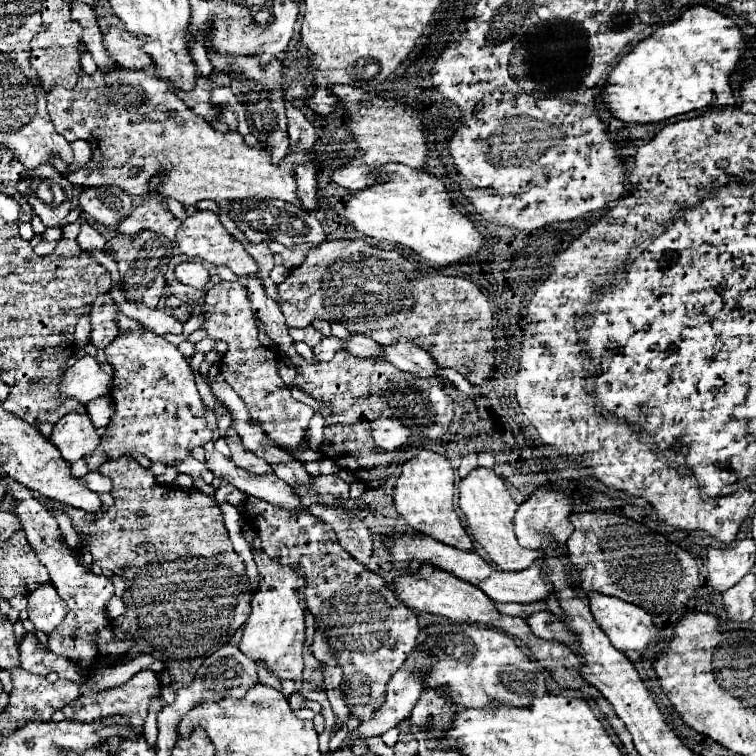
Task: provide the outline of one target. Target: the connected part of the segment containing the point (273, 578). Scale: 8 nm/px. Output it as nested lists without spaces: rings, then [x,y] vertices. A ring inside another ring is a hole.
[[[250,525],[243,527],[246,541],[254,553],[254,561],[260,571],[260,587],[252,597],[252,613],[246,621],[244,635],[240,641],[240,651],[250,659],[262,659],[270,671],[278,677],[302,679],[302,645],[304,645],[304,577],[288,565],[272,561],[266,554],[257,554],[252,542],[256,536],[255,529]]]

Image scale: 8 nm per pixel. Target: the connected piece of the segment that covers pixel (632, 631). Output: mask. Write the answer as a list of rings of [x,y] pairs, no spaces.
[[[590,593],[590,611],[596,619],[596,623],[604,629],[604,633],[610,637],[612,645],[616,645],[616,649],[628,653],[628,651],[636,651],[636,653],[646,653],[652,647],[658,647],[660,643],[664,643],[662,631],[654,625],[652,615],[646,613],[644,609],[626,603],[618,597],[610,597],[610,595],[600,595],[600,593]]]

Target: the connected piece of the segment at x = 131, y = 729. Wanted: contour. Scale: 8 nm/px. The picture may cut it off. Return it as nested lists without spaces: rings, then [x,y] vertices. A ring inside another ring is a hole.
[[[142,669],[128,683],[124,683],[120,687],[112,687],[112,689],[106,689],[106,691],[100,691],[100,693],[84,693],[76,701],[64,705],[62,713],[70,721],[98,725],[100,737],[120,735],[120,737],[130,737],[132,739],[132,733],[144,731],[144,721],[146,721],[148,707],[150,707],[152,699],[160,699],[162,701],[160,689],[162,689],[162,685],[160,685],[158,675],[152,669]],[[114,715],[122,715],[128,721],[128,725],[106,725],[106,719],[108,717],[114,717]]]

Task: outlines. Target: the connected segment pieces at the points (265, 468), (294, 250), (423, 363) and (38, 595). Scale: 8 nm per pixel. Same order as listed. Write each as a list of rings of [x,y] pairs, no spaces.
[[[231,426],[223,435],[225,440],[228,440],[228,445],[232,452],[233,462],[240,468],[248,471],[249,473],[262,475],[273,473],[273,469],[263,459],[257,457],[255,454],[246,451],[242,447],[242,439],[238,435],[232,435],[229,437],[229,432],[236,432]]]
[[[269,242],[269,249],[285,258],[285,264],[283,265],[288,269],[300,266],[312,248],[313,245],[311,243],[302,243],[302,245],[296,245],[296,247],[287,248],[280,245],[280,243]]]
[[[400,339],[398,345],[392,345],[392,347],[384,347],[386,351],[386,359],[396,365],[400,371],[408,371],[420,379],[430,379],[430,377],[436,377],[438,381],[442,381],[446,387],[450,389],[456,389],[454,383],[442,379],[436,371],[438,371],[438,363],[420,347],[412,345],[408,339]]]
[[[42,585],[28,595],[28,619],[36,631],[42,631],[46,635],[52,633],[64,621],[66,613],[68,607],[52,585]]]

